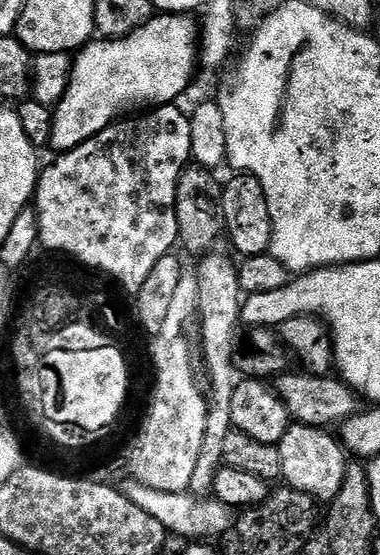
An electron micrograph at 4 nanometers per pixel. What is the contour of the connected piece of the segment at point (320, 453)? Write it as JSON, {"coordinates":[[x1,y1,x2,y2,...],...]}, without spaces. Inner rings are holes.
{"coordinates":[[294,423,278,444,280,463,284,466,281,480,289,488,304,491,304,495,312,495,319,503,332,502,336,495,340,495,348,464,348,454,341,440,330,433,333,432]]}

